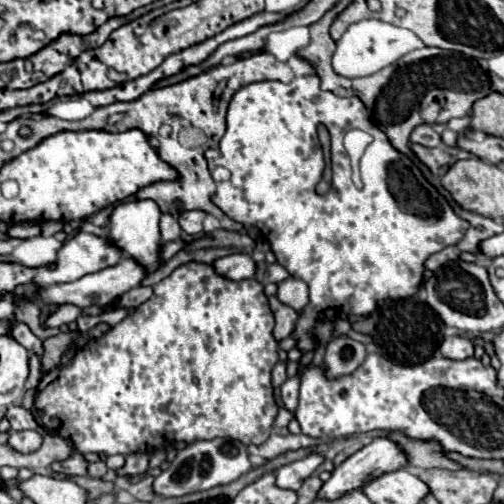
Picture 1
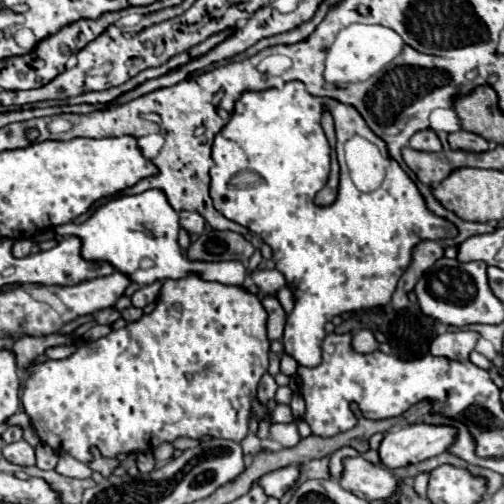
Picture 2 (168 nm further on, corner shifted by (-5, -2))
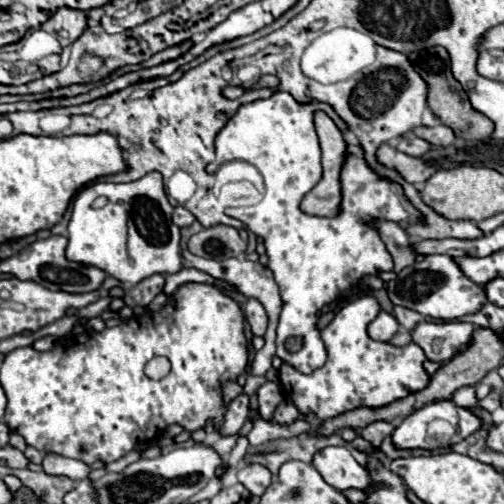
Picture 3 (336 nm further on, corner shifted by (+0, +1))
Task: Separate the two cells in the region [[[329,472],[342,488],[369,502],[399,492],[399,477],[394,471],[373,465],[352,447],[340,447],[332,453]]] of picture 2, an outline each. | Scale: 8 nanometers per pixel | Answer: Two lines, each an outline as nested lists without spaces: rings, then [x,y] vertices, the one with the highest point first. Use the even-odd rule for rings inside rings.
[[[340,447],[332,453],[329,459],[329,472],[331,474],[331,478],[335,478],[339,480],[339,476],[342,475],[342,461],[347,457],[354,457],[358,455],[358,451],[353,449],[352,447]]]
[[[361,454],[344,458],[342,467],[342,475],[339,476],[341,487],[361,499],[370,502],[386,499],[393,493],[399,492],[399,477],[395,472],[373,465]]]

